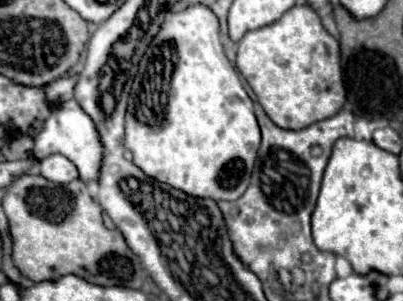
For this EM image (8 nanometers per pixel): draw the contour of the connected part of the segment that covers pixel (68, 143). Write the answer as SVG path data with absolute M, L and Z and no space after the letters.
M76 100L62 102L58 108L54 108L50 118L46 120L42 132L34 138L34 156L38 160L52 156L52 152L58 152L58 154L70 158L74 162L74 166L78 168L82 182L98 182L100 180L100 166L102 166L102 158L104 158L104 144L100 140L96 124L78 106Z

